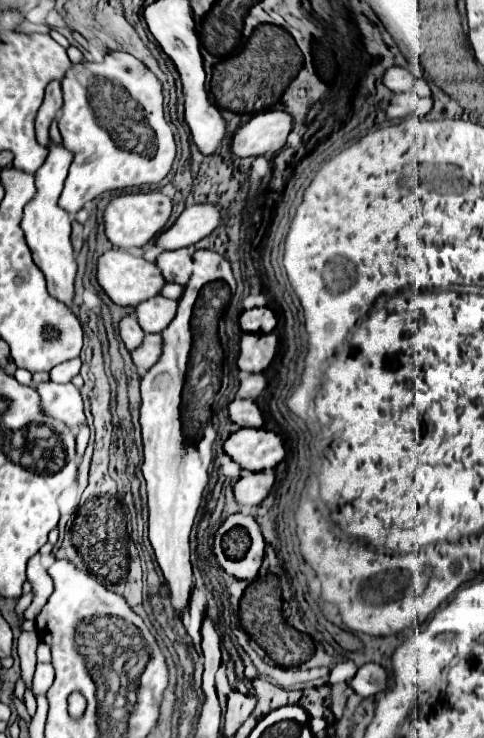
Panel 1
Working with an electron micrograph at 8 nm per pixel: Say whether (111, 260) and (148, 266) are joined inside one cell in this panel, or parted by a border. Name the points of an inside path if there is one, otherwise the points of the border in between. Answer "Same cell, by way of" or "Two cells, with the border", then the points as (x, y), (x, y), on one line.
Same cell, by way of (131, 263)

